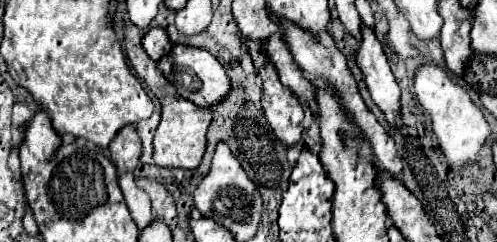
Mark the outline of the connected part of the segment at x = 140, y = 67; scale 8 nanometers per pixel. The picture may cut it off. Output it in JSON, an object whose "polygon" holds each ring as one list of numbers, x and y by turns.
{"polygon":[[124,21,124,49,126,49,126,55,132,63,132,67,136,69,138,77,144,79,144,83,152,89,152,93,160,99,162,103,162,119,160,119,160,125,156,129,156,135,154,135,154,163,160,165,160,167,182,167,182,169,196,169,200,165,200,159,204,155,204,149,206,149,206,129,212,121,212,111,210,109,200,109,196,107,194,103,182,99,174,85,170,85,164,75,156,69,156,63,150,59,146,54,146,51,142,49,142,43,140,43,140,29,130,23,130,21]]}

